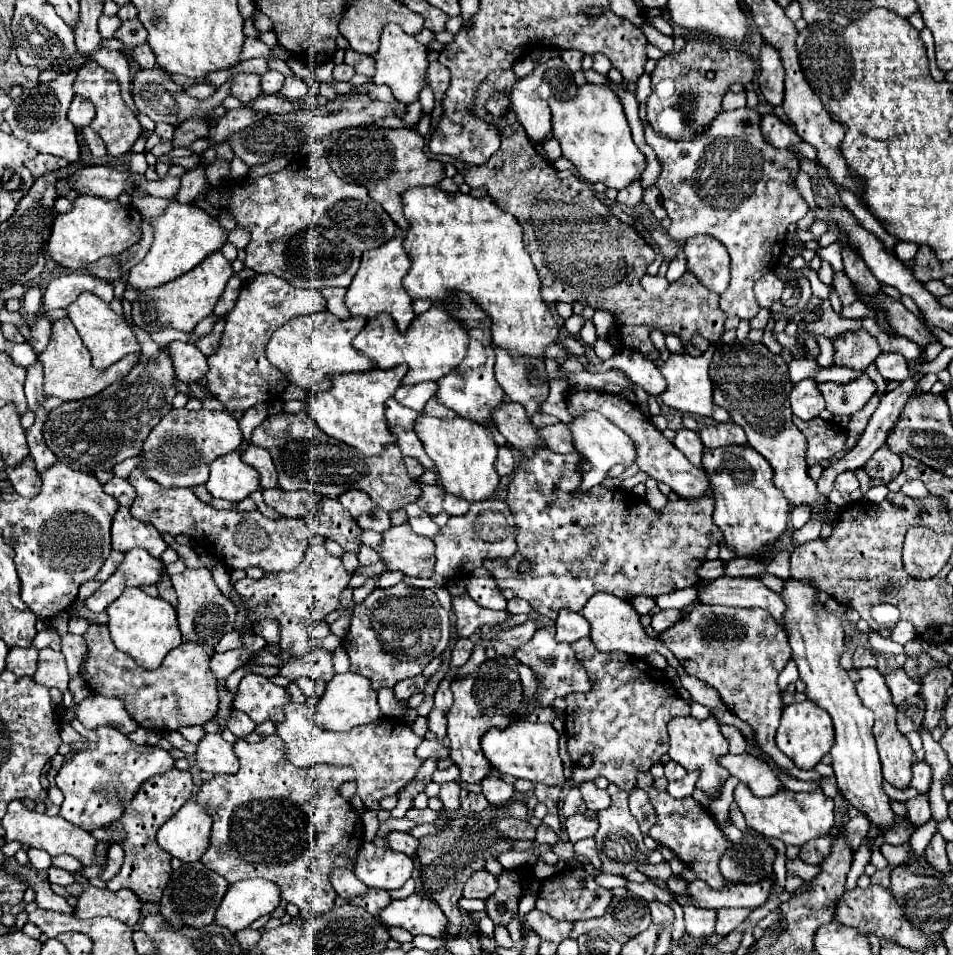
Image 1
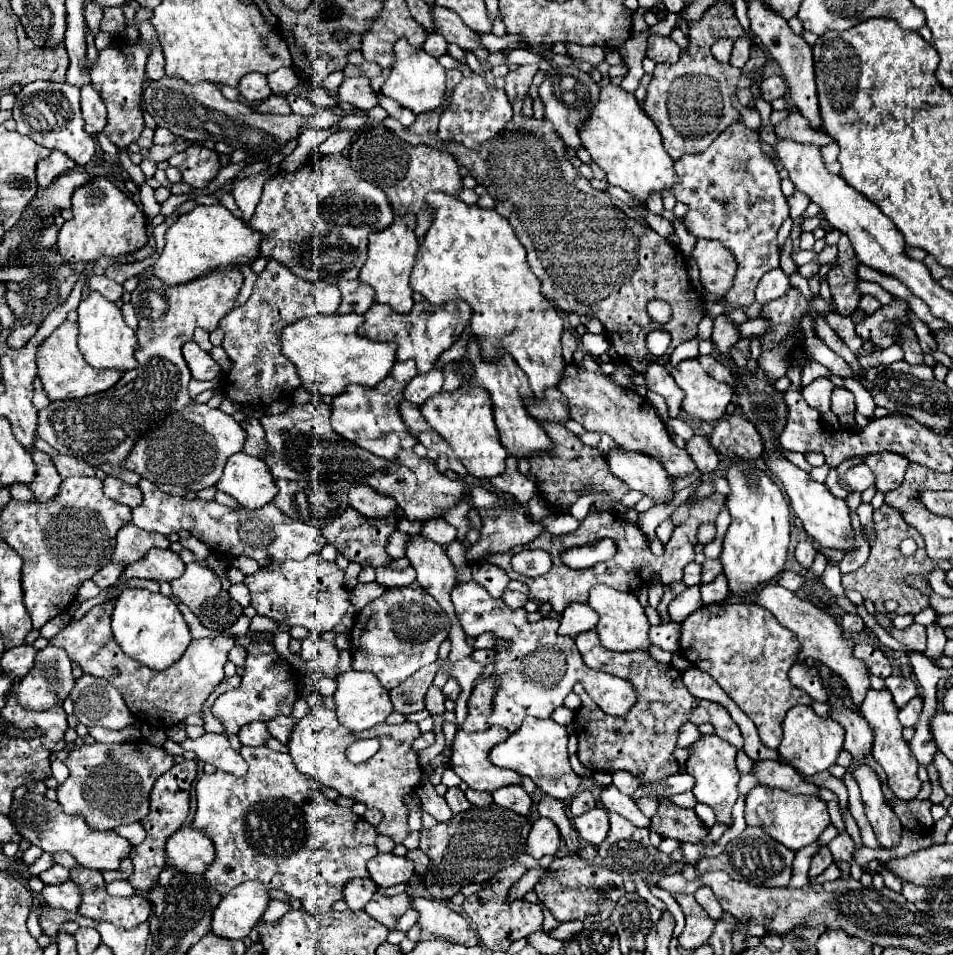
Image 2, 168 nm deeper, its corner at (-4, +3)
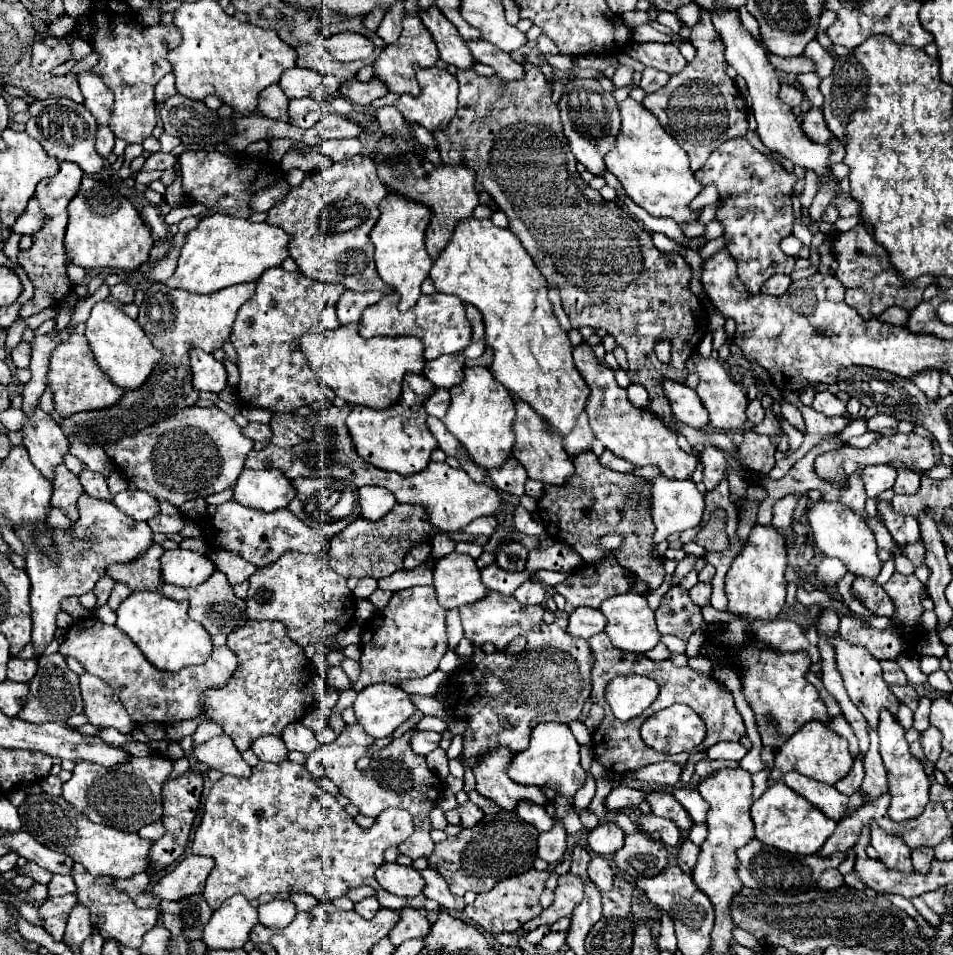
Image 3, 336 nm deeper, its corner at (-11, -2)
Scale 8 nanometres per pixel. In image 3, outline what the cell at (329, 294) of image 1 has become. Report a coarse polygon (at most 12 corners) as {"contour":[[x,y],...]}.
{"contour":[[346,290],[336,302],[340,324],[358,322],[382,292]]}

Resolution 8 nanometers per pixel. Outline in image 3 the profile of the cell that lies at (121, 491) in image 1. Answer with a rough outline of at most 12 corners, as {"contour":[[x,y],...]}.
{"contour":[[124,490],[114,504],[134,520],[160,512],[158,500],[142,490]]}

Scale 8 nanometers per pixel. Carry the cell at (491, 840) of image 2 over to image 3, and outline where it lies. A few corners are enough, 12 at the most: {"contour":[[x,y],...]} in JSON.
{"contour":[[484,816],[428,862],[456,896],[488,892],[536,860],[538,830]]}

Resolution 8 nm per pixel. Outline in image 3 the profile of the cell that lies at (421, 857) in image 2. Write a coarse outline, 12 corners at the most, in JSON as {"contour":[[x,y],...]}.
{"contour":[[430,868],[420,874],[426,878],[426,898],[442,908],[462,910],[462,902],[448,890],[440,874]]}

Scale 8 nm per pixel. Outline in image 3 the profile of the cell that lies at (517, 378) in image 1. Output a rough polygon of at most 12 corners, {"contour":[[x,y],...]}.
{"contour":[[586,412],[564,438],[570,458],[592,450],[594,434]]}

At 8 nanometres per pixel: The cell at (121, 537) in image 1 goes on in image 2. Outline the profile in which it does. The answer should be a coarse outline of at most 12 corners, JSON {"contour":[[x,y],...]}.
{"contour":[[125,523],[117,533],[113,561],[135,563],[149,549],[169,549],[159,533]]}

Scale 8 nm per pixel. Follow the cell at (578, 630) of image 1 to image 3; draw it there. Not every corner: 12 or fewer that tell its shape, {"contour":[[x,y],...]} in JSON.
{"contour":[[576,608],[570,614],[568,634],[592,638],[606,626],[596,608]]}

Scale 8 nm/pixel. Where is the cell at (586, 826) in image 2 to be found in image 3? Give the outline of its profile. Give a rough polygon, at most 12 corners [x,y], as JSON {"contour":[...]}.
{"contour":[[602,824],[588,832],[594,854],[612,856],[624,846],[618,824]]}

